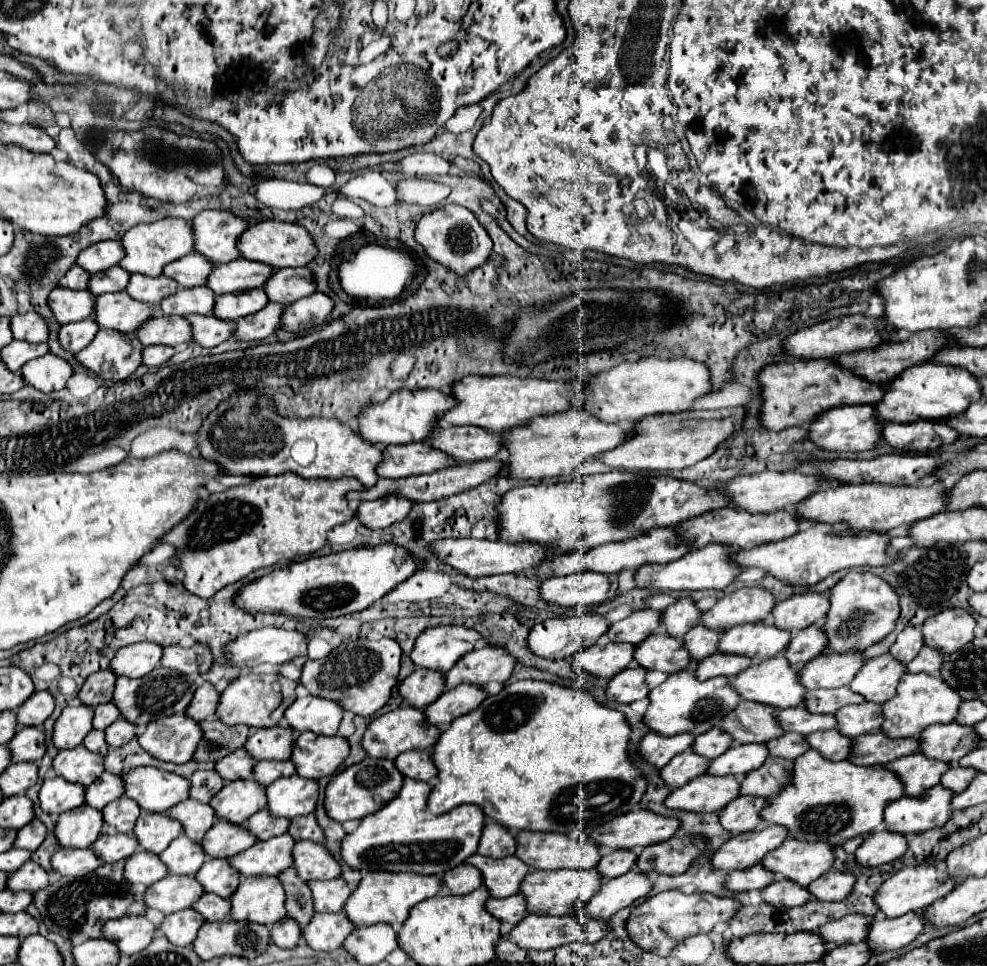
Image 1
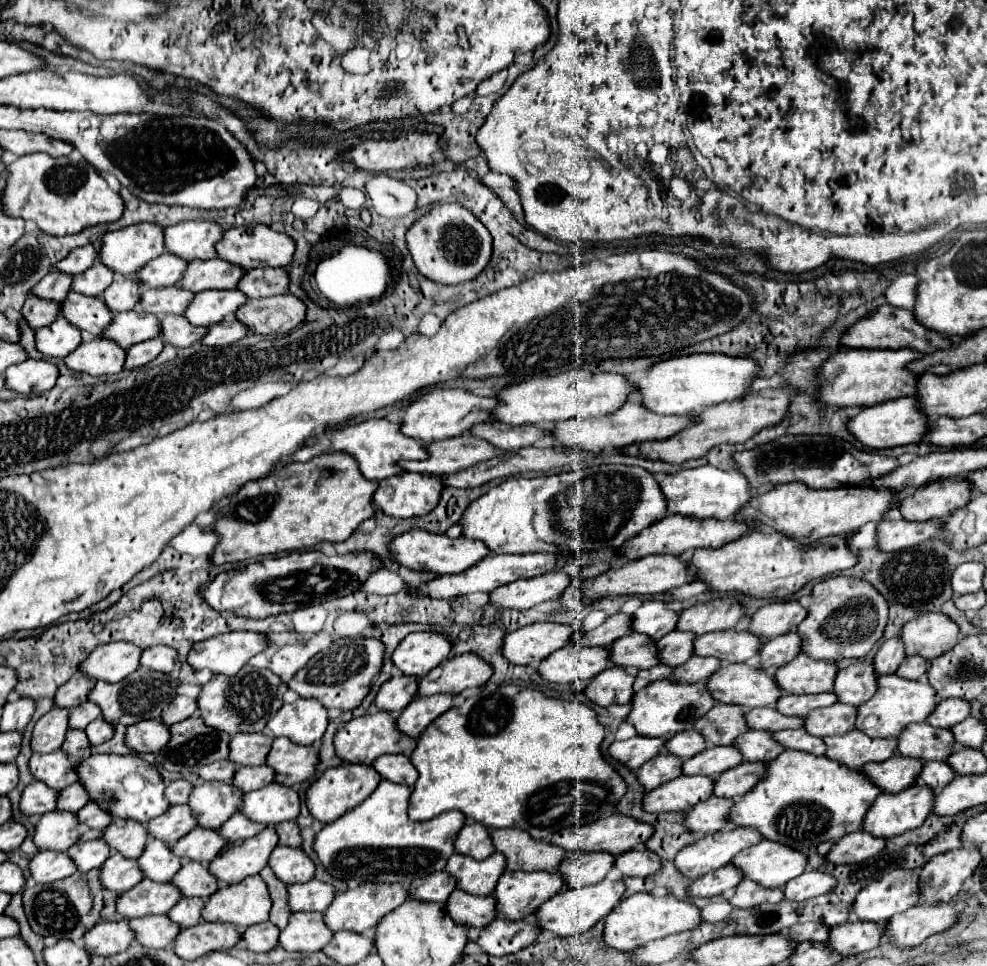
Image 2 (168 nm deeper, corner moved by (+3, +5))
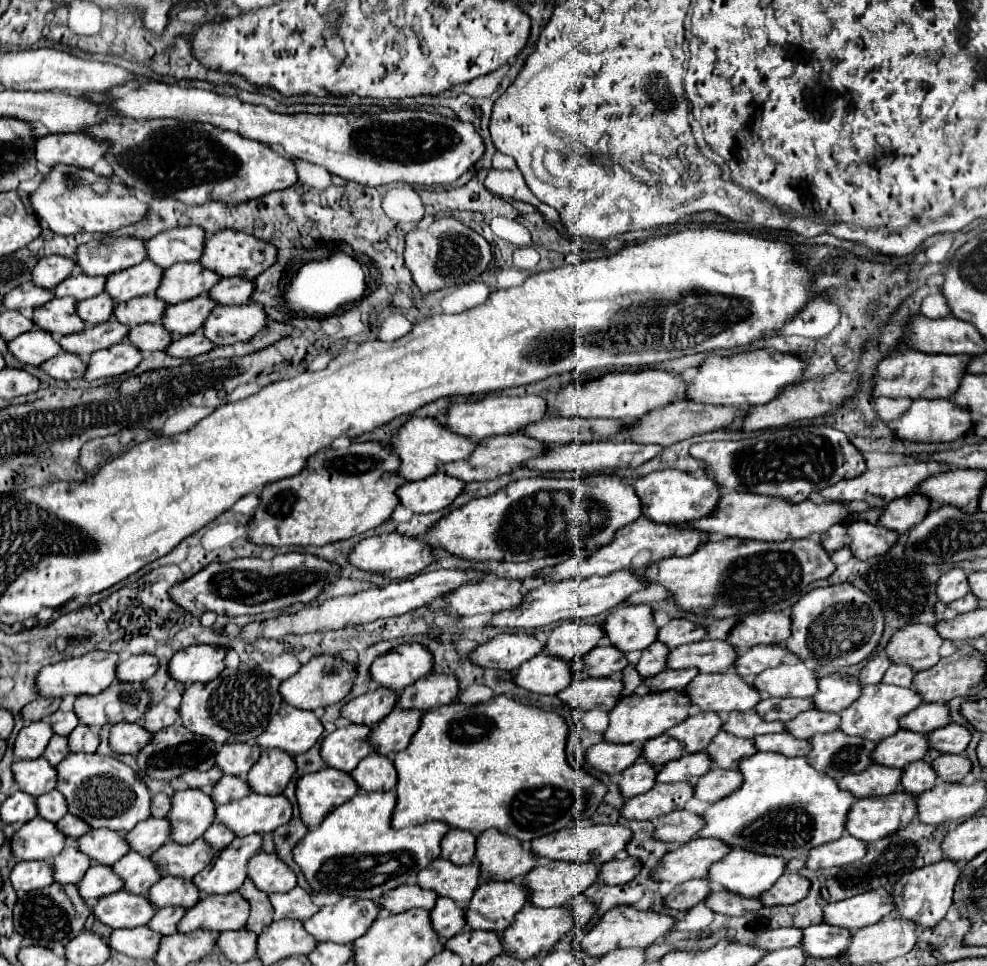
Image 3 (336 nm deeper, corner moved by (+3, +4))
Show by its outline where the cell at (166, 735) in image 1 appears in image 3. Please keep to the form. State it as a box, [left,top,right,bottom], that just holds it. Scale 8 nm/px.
[110,722,152,754]

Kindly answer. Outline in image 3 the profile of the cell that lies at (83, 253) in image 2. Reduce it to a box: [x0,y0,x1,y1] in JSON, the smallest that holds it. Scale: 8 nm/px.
[32,256,74,290]

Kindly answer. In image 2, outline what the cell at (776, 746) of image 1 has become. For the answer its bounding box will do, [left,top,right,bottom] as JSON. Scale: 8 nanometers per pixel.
[734,731,784,761]

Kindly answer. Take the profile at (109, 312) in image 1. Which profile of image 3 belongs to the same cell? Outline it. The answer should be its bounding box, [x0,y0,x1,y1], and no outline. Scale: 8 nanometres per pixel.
[32,298,84,336]

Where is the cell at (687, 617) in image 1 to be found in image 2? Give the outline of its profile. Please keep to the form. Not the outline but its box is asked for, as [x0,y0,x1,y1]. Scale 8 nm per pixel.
[632,601,680,641]

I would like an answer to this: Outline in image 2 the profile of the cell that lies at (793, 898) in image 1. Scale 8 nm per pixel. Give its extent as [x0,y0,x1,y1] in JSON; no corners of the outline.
[730,881,784,909]

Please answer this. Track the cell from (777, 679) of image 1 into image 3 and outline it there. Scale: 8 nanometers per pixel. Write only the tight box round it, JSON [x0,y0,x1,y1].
[684,672,760,714]

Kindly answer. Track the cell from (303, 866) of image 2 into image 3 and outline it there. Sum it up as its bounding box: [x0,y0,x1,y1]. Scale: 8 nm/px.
[246,854,296,894]

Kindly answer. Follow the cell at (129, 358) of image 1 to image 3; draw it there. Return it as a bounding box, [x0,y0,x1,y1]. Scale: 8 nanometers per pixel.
[40,352,84,380]

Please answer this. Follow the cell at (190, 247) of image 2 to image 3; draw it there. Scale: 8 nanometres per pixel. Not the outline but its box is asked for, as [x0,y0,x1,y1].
[144,226,204,270]

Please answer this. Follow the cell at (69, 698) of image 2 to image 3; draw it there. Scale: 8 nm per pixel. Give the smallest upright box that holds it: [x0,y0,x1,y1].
[22,698,62,722]

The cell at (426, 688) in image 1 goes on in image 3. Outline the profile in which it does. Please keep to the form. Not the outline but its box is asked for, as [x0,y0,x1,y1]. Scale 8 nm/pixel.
[340,688,398,726]

